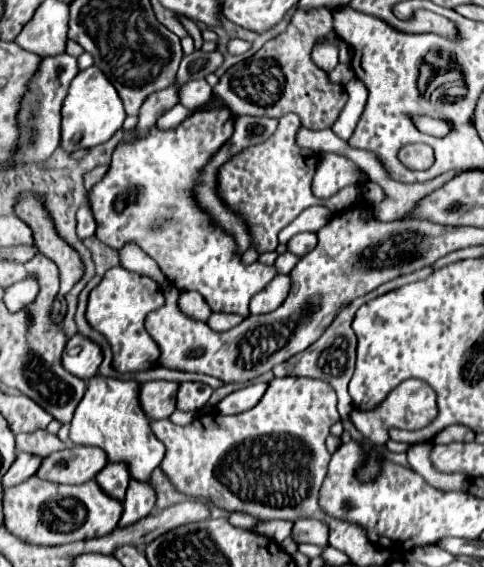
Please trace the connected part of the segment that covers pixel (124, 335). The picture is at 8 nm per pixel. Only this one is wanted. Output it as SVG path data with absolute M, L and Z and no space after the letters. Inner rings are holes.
M122 266L110 268L104 274L102 282L90 292L88 308L86 308L88 324L108 340L112 348L112 368L118 370L120 374L144 372L158 364L160 348L146 332L144 318L150 310L156 310L162 304L164 304L164 296L156 280L142 278Z

